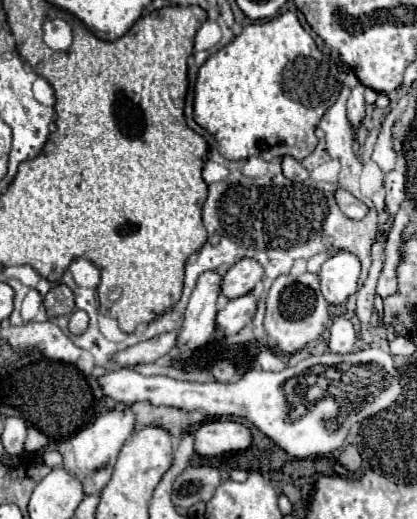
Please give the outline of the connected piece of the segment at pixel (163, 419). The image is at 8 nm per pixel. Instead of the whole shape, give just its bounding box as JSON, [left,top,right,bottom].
[130,402,190,436]

